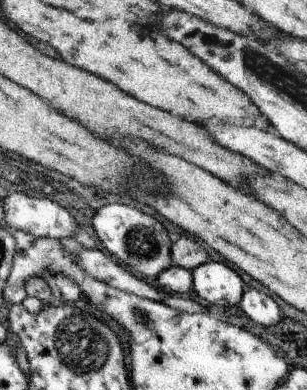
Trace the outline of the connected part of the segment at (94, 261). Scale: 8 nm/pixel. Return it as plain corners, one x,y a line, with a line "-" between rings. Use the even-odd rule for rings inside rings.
84,247
81,252
77,255
73,254
73,256
77,258
79,266
91,278
105,282
111,288
117,288
117,290
153,301
165,300
167,294
161,289
157,290
149,282
133,276
127,267
120,265
113,256
100,248
93,250

